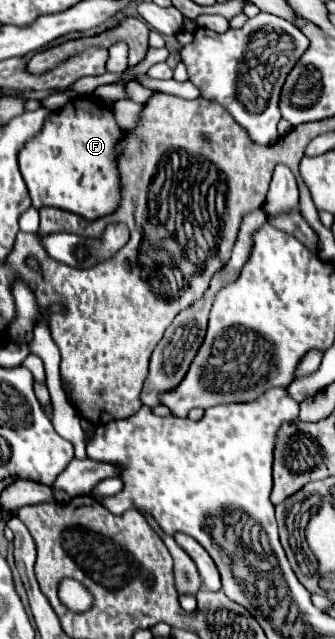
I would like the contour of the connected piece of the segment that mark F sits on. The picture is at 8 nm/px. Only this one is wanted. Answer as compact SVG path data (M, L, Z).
M76 95L64 107L52 111L42 129L18 153L18 167L28 185L32 205L36 209L58 207L86 221L112 215L122 201L118 171L118 145L122 139L124 133L112 109L96 95Z

